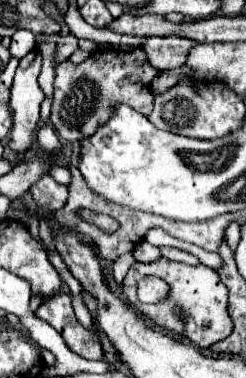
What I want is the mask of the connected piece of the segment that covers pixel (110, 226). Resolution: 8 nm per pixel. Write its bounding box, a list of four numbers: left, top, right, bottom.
[78,210,118,234]

